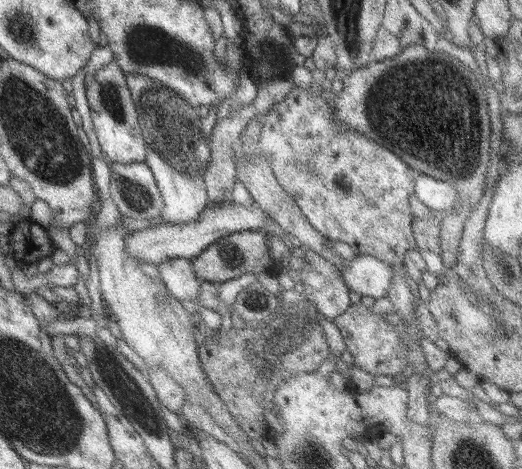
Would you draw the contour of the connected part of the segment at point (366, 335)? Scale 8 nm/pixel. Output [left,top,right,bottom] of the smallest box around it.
[332,303,407,377]

